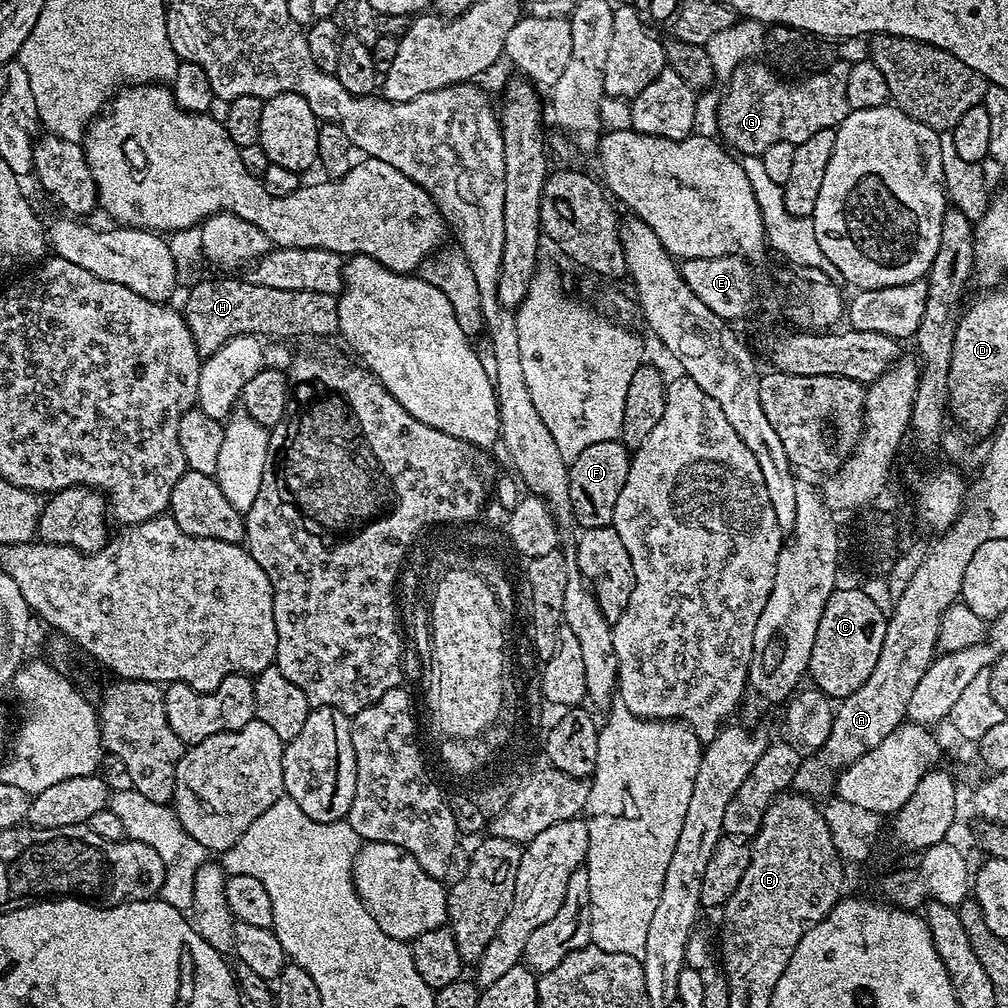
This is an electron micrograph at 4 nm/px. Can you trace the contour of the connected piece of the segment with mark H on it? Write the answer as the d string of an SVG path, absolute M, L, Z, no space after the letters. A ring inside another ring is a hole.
M247 279L204 280L192 288L188 301L182 307L184 320L194 334L194 346L201 358L214 354L235 336L277 336L288 340L291 336L333 336L340 331L338 326L338 299L330 294L318 294L314 290L274 290L274 286L249 284Z

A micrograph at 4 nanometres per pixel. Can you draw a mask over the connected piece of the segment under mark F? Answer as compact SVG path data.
M619 439L606 442L594 442L594 446L586 446L578 458L568 465L568 493L572 503L572 518L581 529L607 528L614 518L614 506L618 506L618 494L622 494L622 486L626 486L626 474L630 474L632 458L628 447Z

